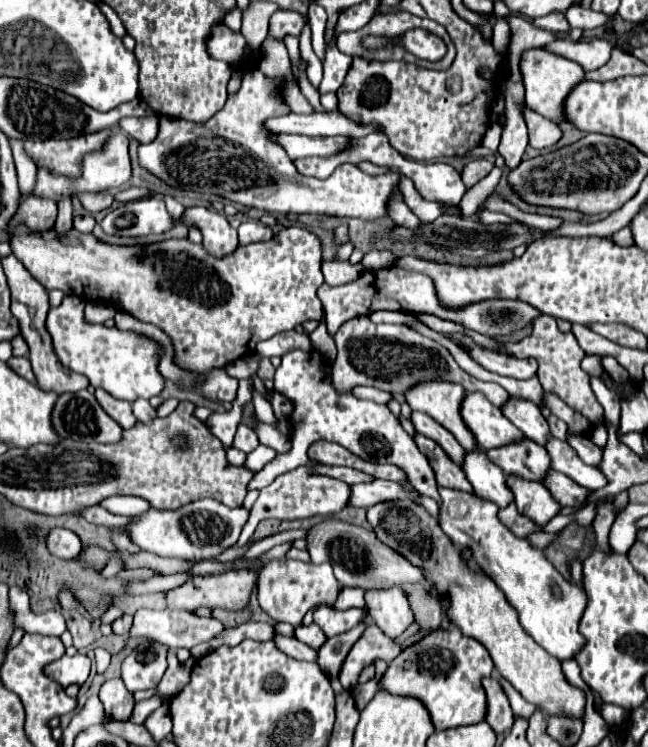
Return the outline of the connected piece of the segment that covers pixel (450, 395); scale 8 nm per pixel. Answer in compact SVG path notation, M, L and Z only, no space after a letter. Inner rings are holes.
M425 381L407 389L405 399L413 411L423 411L439 421L447 431L455 435L463 449L475 449L475 439L467 433L463 419L459 417L459 399L463 399L465 389L459 383L449 381Z

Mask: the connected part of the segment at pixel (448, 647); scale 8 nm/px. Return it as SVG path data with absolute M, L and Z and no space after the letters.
M451 625L449 629L431 631L419 643L405 647L379 679L379 689L391 695L419 699L429 711L435 731L443 731L461 725L475 725L485 719L487 701L481 687L481 677L491 675L491 671L493 661L487 649Z

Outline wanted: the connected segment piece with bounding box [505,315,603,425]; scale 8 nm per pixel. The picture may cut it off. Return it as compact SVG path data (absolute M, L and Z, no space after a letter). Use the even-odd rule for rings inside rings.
M541 315L533 323L533 333L519 343L505 343L505 353L513 357L535 357L539 361L539 381L545 391L557 393L571 409L587 417L593 425L603 421L603 407L595 399L595 393L589 385L589 375L579 367L585 351L579 347L573 333L561 333L553 317Z

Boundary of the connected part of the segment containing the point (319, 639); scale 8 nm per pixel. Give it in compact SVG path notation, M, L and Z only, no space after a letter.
M311 623L311 625L299 625L299 627L295 627L295 633L293 633L293 637L295 637L295 639L299 639L301 643L307 643L307 645L311 645L313 649L319 649L319 645L323 645L323 641L327 639L327 637L323 635L323 631L319 629L319 625L315 625L315 623Z

